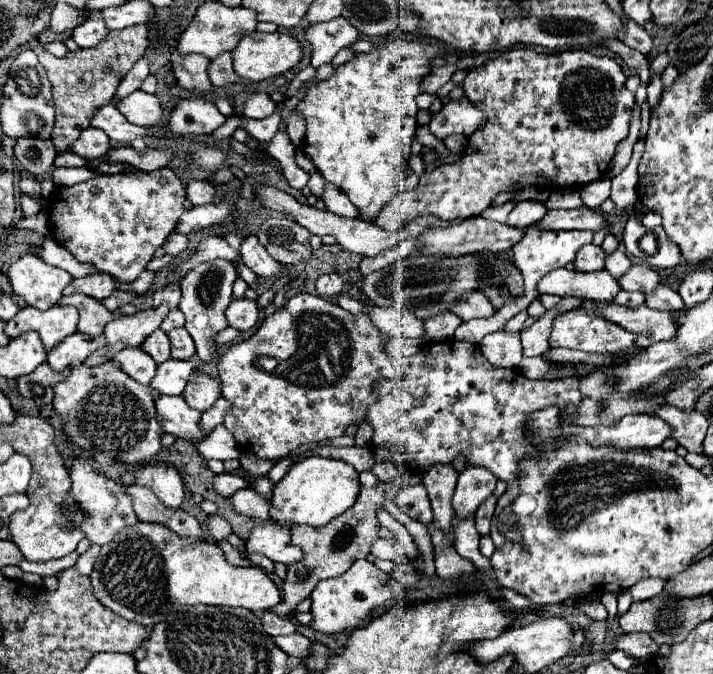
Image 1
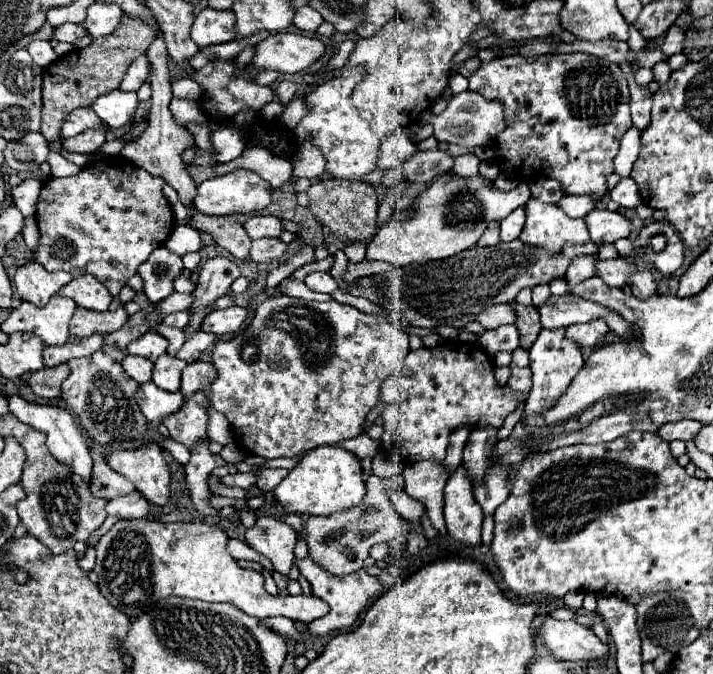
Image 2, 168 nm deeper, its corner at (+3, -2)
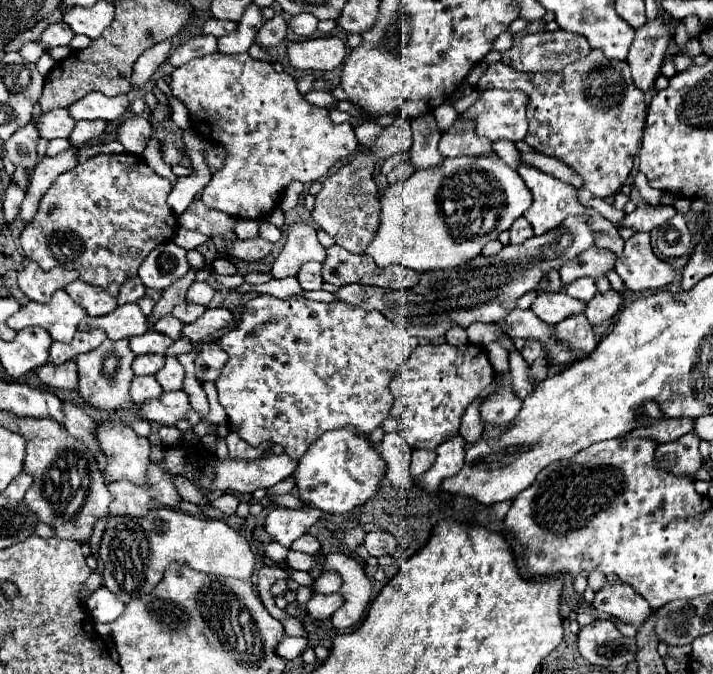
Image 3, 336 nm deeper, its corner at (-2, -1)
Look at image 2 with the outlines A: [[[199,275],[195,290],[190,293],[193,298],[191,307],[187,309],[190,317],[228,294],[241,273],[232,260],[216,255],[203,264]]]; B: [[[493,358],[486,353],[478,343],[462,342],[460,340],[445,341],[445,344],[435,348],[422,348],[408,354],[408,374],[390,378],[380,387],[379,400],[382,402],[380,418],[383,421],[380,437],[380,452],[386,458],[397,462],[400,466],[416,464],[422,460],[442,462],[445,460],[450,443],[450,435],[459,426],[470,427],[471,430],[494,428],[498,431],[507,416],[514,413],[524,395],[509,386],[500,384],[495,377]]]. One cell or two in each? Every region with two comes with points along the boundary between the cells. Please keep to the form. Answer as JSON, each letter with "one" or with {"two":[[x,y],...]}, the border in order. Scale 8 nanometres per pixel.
{"A":"one","B":"one"}

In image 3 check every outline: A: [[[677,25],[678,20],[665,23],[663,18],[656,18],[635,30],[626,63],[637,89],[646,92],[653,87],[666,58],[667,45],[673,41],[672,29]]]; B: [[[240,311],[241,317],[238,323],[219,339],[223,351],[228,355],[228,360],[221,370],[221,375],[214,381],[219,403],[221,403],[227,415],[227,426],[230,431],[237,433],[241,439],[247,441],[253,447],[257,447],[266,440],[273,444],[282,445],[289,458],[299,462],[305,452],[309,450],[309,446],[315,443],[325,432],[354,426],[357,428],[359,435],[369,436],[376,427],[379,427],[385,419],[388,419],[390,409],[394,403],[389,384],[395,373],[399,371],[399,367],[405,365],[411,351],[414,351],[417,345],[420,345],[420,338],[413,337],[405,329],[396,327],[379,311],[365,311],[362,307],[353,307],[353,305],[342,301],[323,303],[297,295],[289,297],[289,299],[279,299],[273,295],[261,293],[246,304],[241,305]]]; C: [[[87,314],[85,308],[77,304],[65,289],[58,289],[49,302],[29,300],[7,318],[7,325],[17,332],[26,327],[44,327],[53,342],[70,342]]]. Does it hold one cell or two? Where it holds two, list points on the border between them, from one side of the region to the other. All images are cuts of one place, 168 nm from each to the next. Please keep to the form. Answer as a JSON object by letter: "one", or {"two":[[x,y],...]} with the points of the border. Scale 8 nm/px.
{"A":"one","B":"one","C":"one"}

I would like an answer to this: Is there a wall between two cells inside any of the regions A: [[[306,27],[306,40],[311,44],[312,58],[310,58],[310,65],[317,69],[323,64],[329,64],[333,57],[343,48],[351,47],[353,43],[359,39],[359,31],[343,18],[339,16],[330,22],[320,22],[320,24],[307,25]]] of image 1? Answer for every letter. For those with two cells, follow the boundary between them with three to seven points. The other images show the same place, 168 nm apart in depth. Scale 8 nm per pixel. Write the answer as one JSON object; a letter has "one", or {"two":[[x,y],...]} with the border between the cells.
{"A":"one"}

